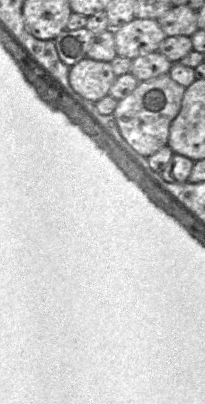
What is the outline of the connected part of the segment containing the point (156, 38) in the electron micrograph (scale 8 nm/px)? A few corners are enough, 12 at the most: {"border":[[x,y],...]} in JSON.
{"border":[[135,18],[114,30],[118,56],[156,52],[167,37],[157,19]]}

